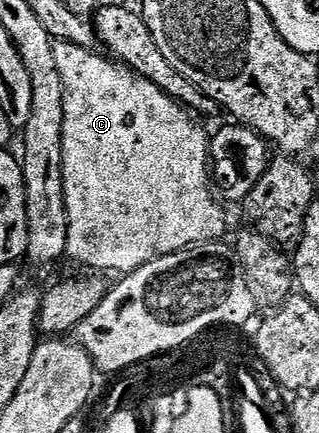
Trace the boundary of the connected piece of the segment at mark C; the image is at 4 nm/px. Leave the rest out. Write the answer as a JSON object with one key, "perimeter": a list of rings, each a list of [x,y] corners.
{"perimeter":[[[56,42],[54,60],[58,60],[58,72],[62,72],[64,85],[64,123],[62,124],[62,176],[64,177],[64,196],[68,213],[68,252],[67,257],[89,266],[89,271],[117,270],[117,275],[129,274],[146,265],[150,260],[161,258],[184,250],[187,246],[196,246],[199,242],[214,242],[225,237],[224,214],[210,181],[210,134],[199,126],[201,123],[170,95],[162,92],[158,84],[146,80],[127,66],[105,56],[96,54],[95,49],[87,50],[78,44]]]}

